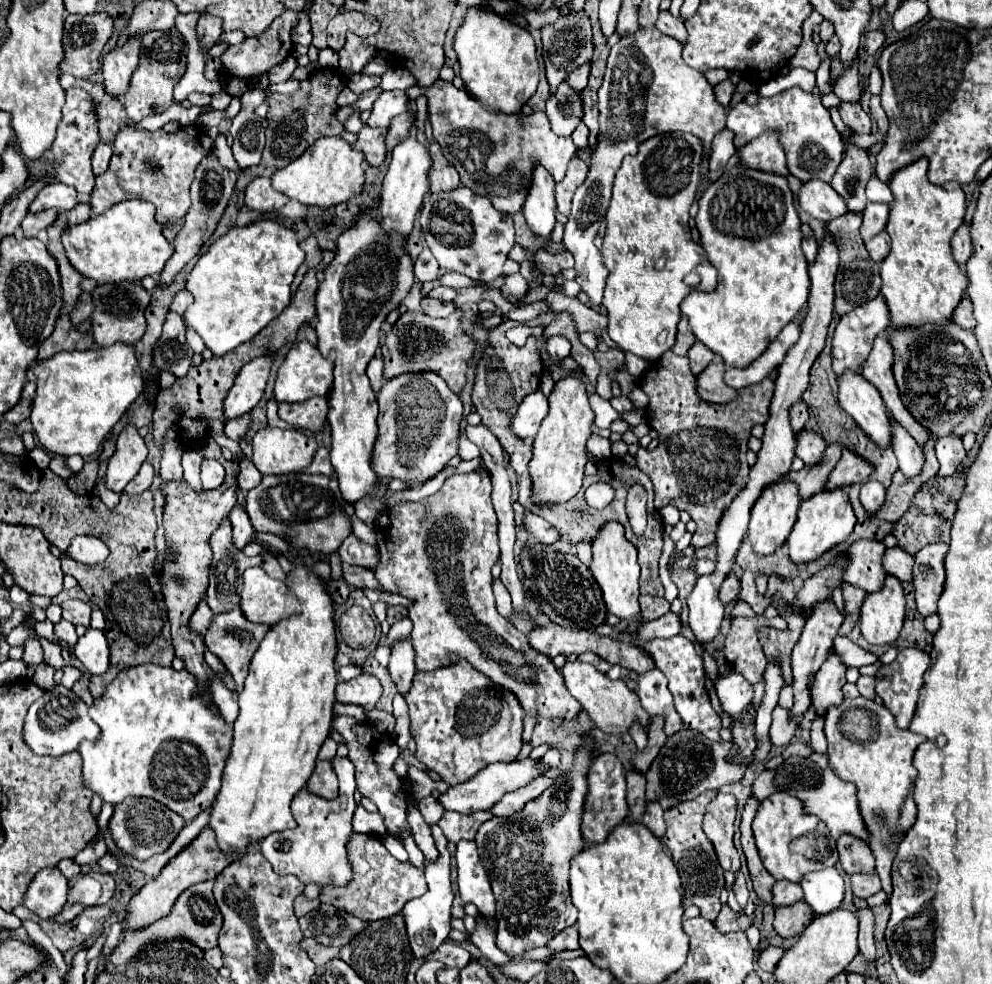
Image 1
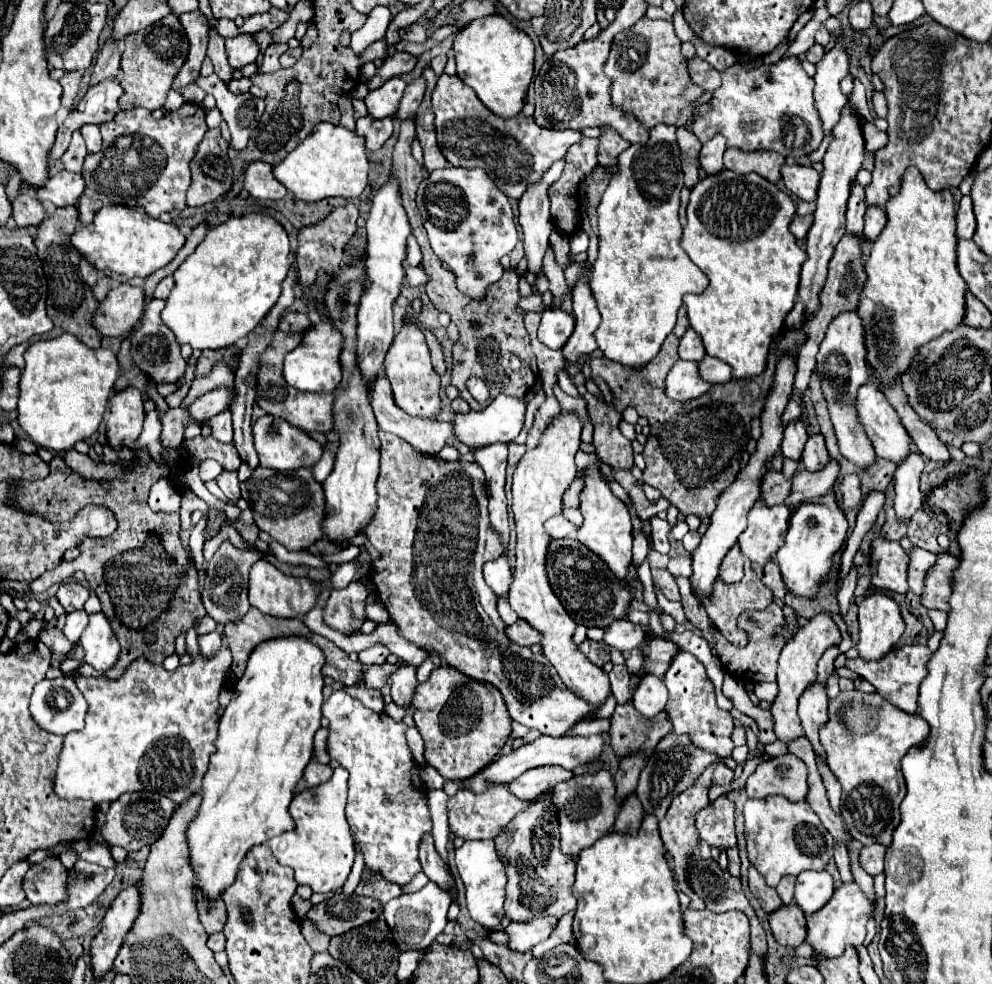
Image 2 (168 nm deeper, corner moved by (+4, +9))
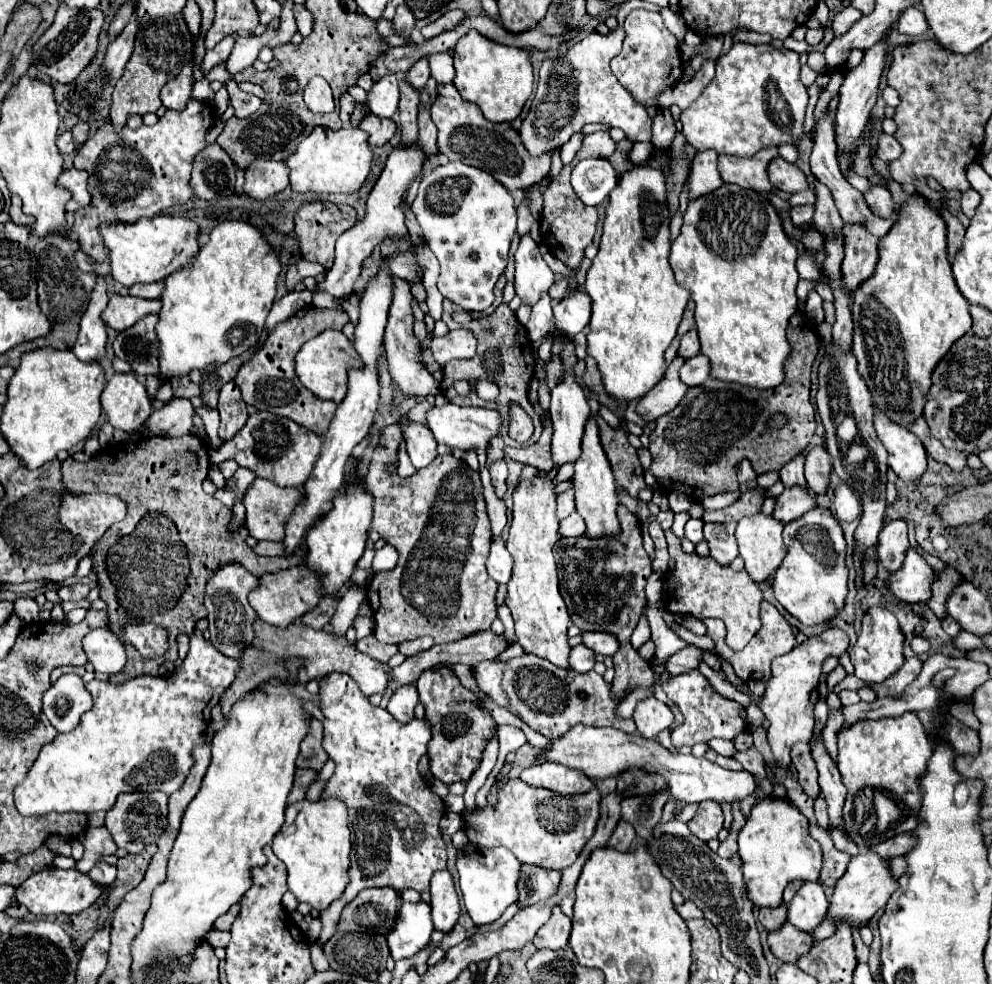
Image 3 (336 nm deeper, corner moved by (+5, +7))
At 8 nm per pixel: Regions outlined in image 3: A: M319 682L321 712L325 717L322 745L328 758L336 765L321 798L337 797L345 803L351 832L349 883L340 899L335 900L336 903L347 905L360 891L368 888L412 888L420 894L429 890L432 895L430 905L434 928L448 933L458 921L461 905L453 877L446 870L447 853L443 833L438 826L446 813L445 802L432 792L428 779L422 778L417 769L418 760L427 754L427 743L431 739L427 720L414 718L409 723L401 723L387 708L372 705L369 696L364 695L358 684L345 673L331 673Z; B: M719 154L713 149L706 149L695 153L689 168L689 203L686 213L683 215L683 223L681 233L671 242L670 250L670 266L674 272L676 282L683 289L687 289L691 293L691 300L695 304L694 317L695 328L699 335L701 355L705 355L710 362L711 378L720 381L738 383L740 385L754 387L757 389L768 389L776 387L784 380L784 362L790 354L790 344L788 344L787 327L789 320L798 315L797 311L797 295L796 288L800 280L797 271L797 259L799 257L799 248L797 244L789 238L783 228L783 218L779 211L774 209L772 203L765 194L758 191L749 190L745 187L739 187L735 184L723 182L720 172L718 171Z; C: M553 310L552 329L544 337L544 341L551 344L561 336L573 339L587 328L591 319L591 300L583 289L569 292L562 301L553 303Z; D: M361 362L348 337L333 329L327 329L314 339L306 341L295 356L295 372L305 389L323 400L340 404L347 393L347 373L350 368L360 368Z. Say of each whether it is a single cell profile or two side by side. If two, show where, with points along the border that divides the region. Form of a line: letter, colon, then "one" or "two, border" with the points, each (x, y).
A: two, border (445, 870), (438, 869), (431, 876), (429, 889)
B: two, border (723, 184), (710, 192), (690, 200)
C: one
D: one

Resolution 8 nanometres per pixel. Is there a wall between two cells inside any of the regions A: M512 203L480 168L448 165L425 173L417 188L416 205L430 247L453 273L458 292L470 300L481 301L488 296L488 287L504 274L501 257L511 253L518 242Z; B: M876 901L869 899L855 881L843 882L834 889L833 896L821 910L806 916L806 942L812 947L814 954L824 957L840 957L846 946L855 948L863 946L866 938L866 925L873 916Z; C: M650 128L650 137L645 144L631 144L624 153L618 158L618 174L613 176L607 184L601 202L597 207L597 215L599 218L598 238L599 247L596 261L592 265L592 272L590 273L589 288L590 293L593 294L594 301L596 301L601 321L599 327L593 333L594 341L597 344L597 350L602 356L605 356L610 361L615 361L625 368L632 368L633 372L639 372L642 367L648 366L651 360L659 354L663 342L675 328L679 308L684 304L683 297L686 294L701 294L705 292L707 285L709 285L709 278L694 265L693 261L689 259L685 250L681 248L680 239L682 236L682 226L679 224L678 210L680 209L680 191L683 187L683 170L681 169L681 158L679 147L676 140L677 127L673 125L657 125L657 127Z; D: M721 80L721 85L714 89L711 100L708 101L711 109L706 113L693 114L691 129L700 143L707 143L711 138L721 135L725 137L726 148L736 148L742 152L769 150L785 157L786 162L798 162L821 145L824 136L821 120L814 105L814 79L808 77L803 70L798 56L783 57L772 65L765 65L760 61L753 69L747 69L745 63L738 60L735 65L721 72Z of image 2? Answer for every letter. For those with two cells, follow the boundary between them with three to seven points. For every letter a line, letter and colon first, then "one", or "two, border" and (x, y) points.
A: one
B: one
C: one
D: one

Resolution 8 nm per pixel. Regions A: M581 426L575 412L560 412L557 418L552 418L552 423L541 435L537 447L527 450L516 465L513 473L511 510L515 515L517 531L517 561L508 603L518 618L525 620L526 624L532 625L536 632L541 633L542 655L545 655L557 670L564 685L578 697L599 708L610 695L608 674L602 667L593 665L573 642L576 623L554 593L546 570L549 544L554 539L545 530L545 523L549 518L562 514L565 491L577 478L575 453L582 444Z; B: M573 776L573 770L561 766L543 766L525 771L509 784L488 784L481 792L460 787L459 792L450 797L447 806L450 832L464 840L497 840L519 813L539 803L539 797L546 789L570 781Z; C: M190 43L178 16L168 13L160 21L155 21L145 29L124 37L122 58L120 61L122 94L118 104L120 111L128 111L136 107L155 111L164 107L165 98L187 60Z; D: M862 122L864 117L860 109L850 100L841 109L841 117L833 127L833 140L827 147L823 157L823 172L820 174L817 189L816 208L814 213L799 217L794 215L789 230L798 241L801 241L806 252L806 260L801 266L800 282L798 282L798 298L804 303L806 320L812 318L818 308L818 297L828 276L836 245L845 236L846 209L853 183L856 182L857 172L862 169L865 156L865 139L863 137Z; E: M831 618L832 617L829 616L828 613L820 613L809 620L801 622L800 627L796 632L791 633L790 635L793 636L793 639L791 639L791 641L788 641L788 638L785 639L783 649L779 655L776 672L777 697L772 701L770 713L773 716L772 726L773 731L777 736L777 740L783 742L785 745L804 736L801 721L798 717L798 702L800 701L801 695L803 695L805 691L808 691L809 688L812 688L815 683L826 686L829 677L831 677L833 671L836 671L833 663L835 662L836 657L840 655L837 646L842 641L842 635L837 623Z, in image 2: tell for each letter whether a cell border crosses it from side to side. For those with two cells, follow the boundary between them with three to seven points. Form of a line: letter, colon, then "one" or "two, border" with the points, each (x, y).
A: one
B: two, border (509, 784), (508, 787), (518, 797), (527, 797), (529, 799), (538, 797)
C: one
D: two, border (812, 213), (812, 223), (802, 241)
E: two, border (836, 646), (830, 647), (818, 659), (816, 664), (816, 682)

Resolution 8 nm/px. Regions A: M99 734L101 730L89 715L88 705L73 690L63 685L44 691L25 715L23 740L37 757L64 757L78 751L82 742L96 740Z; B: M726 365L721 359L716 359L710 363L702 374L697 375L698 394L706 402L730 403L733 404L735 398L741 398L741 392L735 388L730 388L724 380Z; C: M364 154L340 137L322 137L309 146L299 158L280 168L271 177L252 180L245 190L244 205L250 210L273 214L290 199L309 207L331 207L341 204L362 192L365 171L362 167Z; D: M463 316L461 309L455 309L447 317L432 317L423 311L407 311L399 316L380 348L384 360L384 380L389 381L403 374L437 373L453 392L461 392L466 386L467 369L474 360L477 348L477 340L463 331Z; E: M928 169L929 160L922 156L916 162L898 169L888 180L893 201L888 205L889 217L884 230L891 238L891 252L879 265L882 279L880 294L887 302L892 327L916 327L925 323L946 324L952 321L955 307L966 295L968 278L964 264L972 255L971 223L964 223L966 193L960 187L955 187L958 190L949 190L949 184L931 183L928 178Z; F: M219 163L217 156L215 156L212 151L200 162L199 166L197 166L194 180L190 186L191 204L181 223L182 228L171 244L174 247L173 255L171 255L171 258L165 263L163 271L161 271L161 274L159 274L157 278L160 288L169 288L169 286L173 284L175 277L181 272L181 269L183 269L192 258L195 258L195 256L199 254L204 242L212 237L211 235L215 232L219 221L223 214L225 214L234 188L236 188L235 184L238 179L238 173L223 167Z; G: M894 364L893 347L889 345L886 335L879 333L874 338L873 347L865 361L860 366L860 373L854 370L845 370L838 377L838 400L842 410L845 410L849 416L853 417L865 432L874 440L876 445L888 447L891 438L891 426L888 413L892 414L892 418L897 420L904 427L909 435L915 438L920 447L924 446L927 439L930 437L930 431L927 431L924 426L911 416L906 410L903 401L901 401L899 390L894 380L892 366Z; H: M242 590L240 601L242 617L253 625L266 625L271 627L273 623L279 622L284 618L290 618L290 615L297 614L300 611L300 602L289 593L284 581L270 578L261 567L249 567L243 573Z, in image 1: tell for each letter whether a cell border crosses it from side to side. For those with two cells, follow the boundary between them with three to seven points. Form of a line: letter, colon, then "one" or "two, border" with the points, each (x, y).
A: one
B: one
C: two, border (270, 177), (270, 184), (290, 198)
D: one
E: two, border (964, 223), (950, 240), (952, 258), (963, 267)
F: one
G: two, border (860, 372), (878, 391), (888, 412)
H: one

